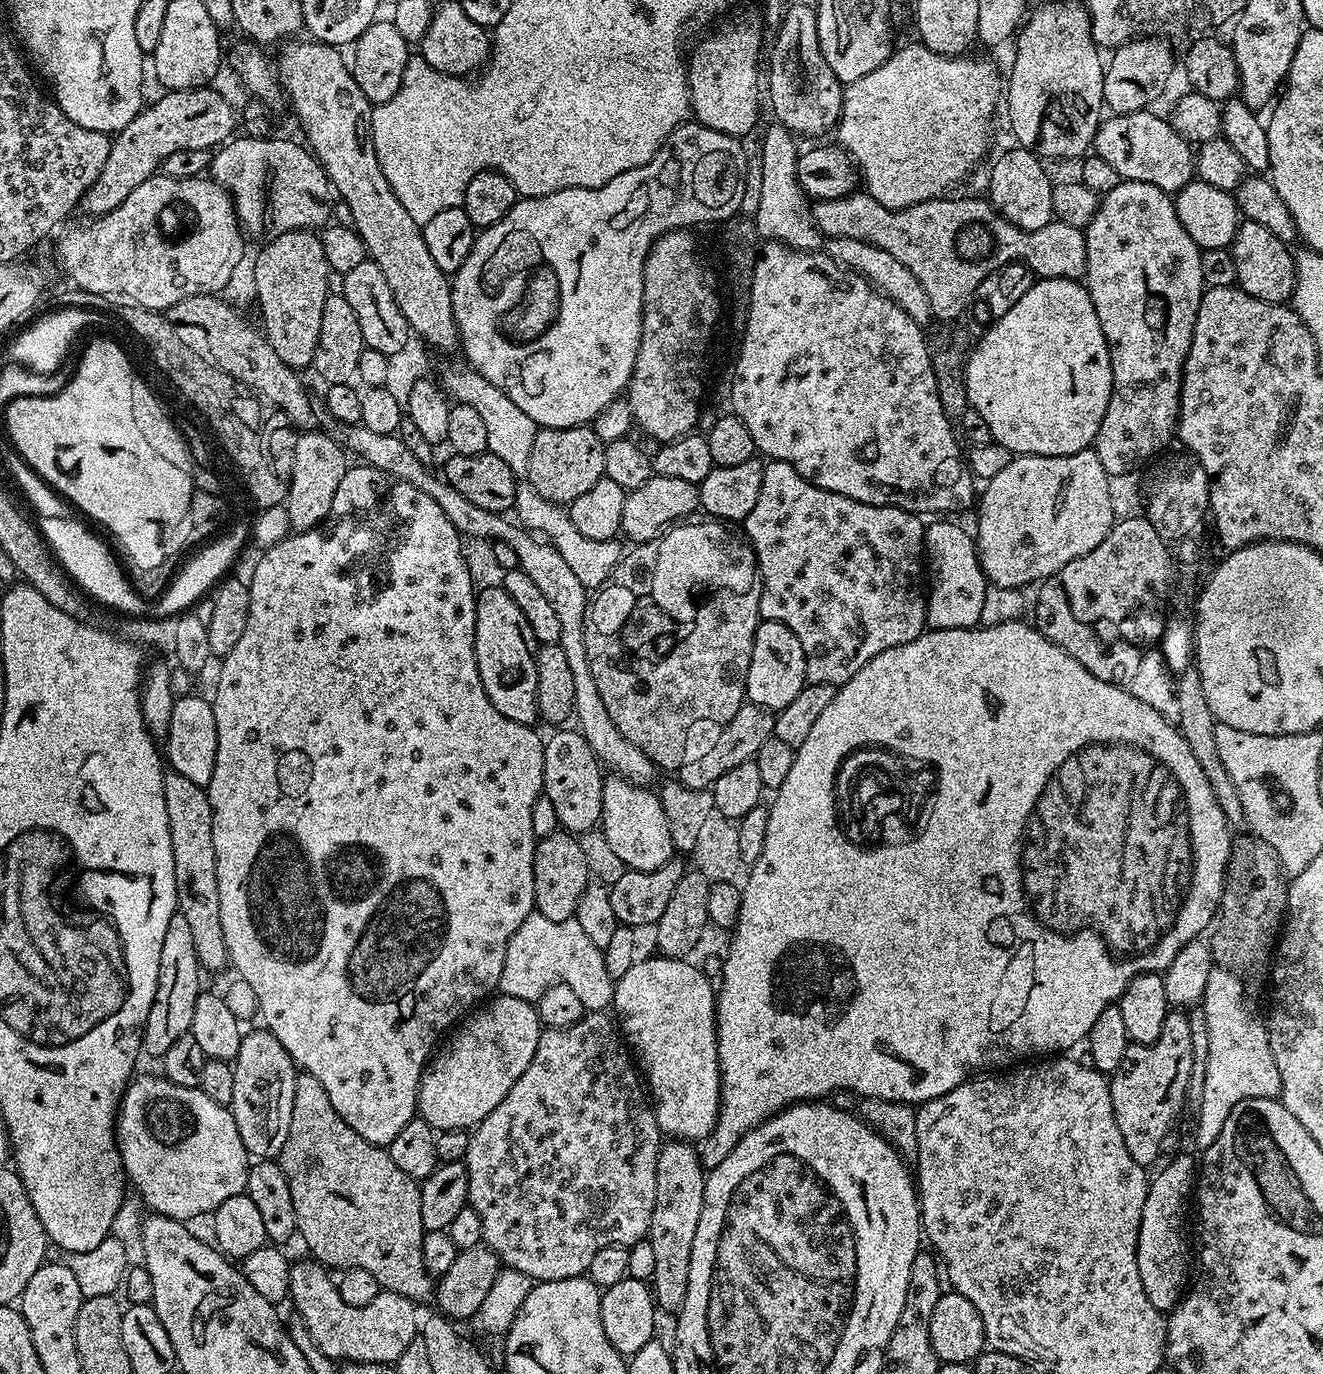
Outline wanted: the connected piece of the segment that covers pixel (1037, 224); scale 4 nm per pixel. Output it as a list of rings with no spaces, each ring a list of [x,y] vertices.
[[[1012,146],[992,164],[992,173],[988,176],[987,199],[1000,215],[1024,232],[1042,230],[1054,219],[1053,177],[1048,177],[1044,169],[1045,161],[1029,149]]]

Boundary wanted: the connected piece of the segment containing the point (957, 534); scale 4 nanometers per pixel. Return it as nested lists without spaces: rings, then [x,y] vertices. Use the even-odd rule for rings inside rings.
[[[936,518],[924,529],[924,554],[926,572],[930,583],[926,588],[928,598],[929,629],[962,630],[975,628],[982,618],[982,602],[986,599],[986,590],[990,587],[980,559],[976,553],[976,541],[973,533],[960,524],[951,524],[951,519]]]

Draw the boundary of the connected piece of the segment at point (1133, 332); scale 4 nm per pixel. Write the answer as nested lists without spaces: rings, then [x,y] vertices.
[[[1121,180],[1114,190],[1103,193],[1102,199],[1094,218],[1088,227],[1083,229],[1086,238],[1086,270],[1083,279],[1090,294],[1090,302],[1094,302],[1094,310],[1098,314],[1098,322],[1102,322],[1102,334],[1110,350],[1110,366],[1112,367],[1112,393],[1110,402],[1106,406],[1106,414],[1102,418],[1102,426],[1096,435],[1094,450],[1098,454],[1098,462],[1102,462],[1102,470],[1106,470],[1109,477],[1124,476],[1135,468],[1143,469],[1153,458],[1161,455],[1169,446],[1168,443],[1176,436],[1176,421],[1180,419],[1180,383],[1184,373],[1184,359],[1190,350],[1190,342],[1194,334],[1194,318],[1198,314],[1198,306],[1202,302],[1206,285],[1202,278],[1201,248],[1186,234],[1182,222],[1178,222],[1175,199],[1169,193],[1163,192],[1158,186],[1150,182],[1134,182]]]

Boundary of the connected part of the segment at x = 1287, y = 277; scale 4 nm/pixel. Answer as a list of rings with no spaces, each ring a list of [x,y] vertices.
[[[1244,220],[1236,230],[1230,251],[1234,258],[1236,284],[1246,294],[1262,298],[1262,302],[1288,304],[1296,288],[1296,257],[1293,249],[1280,241],[1278,234],[1270,234],[1266,226]]]

